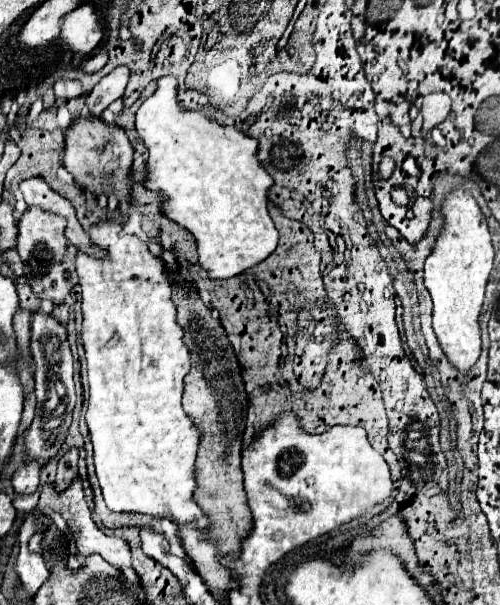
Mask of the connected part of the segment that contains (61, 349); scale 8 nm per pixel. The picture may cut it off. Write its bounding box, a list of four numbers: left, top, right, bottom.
[26,314,76,464]

